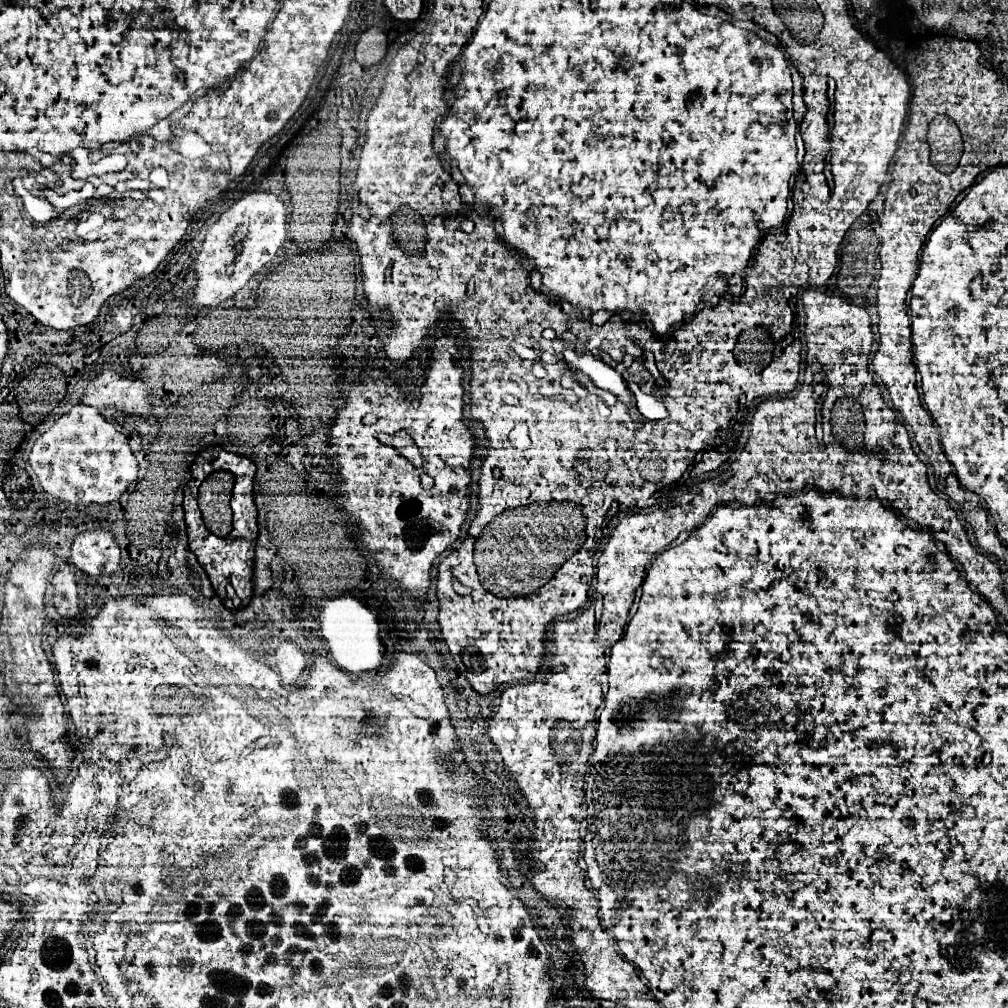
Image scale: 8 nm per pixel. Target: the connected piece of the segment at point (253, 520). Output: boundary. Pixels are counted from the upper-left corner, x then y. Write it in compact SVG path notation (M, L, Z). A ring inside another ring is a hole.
M211 446L205 450L203 458L195 458L195 464L191 466L191 480L185 488L185 524L187 524L187 536L189 536L189 548L197 556L201 568L211 580L211 586L215 588L217 596L229 608L235 612L237 608L245 608L249 600L253 598L253 564L255 564L255 540L257 540L257 508L253 502L253 478L255 478L255 464L239 454L229 454L221 446ZM217 468L229 468L233 476L237 476L237 492L233 492L231 508L233 508L233 530L227 538L219 538L211 534L203 520L197 506L197 490L205 476L211 472L217 472Z

